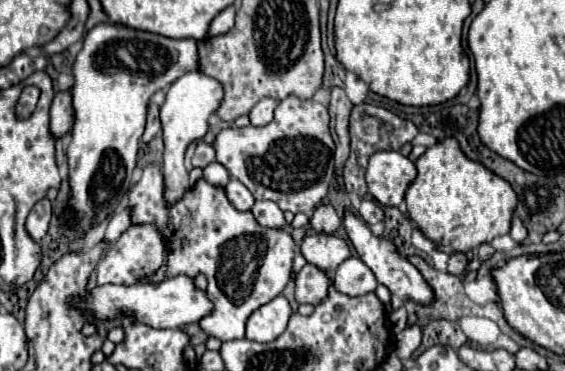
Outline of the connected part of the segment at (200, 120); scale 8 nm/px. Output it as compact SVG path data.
M189 71L177 81L171 83L171 87L165 93L165 103L161 105L161 127L163 127L163 141L165 141L165 155L163 155L163 177L165 177L165 199L169 203L175 203L181 199L183 191L189 189L189 177L185 173L183 165L183 151L185 147L195 141L203 139L209 125L207 119L217 111L223 99L223 87L215 79L201 75L201 71Z

